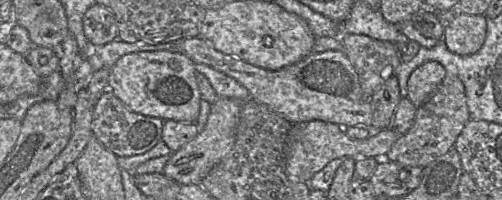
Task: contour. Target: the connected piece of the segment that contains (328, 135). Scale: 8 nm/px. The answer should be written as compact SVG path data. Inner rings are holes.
M312 120L292 124L285 145L285 169L289 177L294 180L308 183L315 173L323 169L335 158L372 157L379 163L390 161L386 154L399 136L390 127L382 130L373 130L372 134L363 140L353 140L347 136L343 127L338 124L321 120Z

